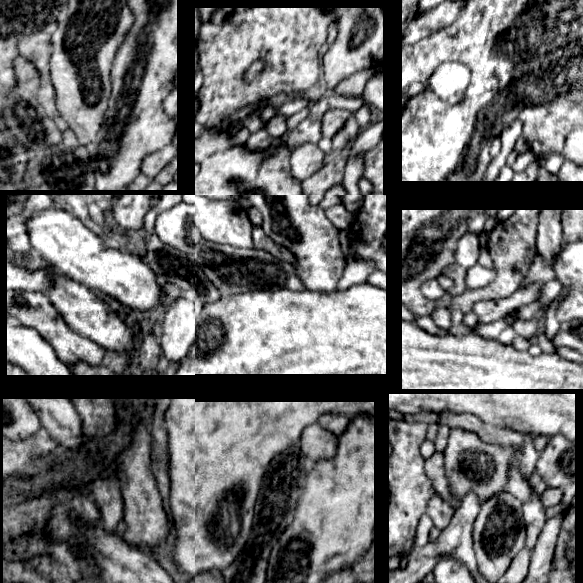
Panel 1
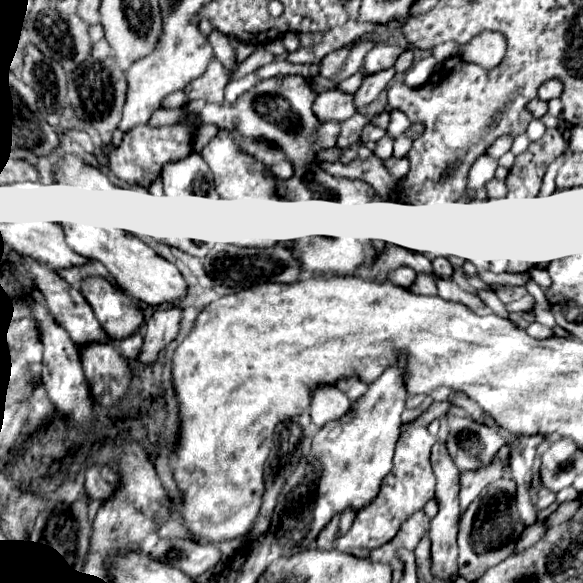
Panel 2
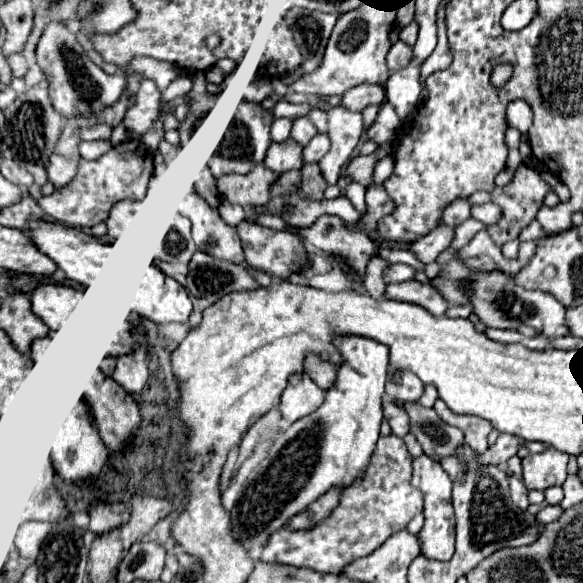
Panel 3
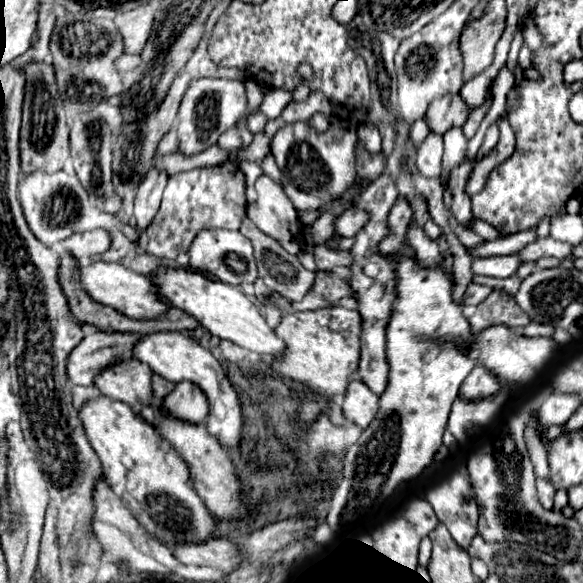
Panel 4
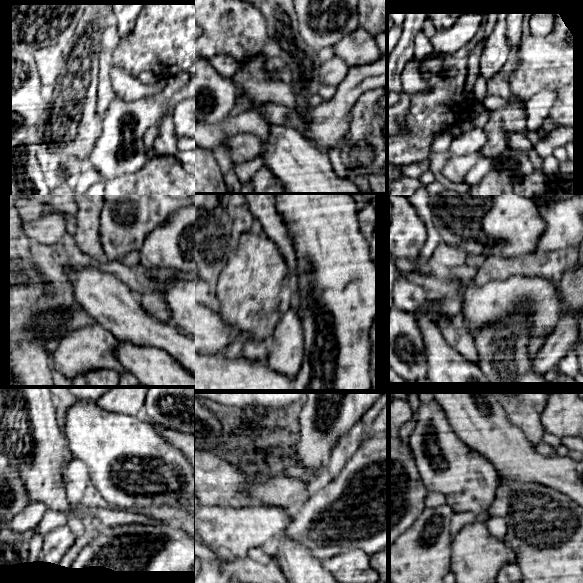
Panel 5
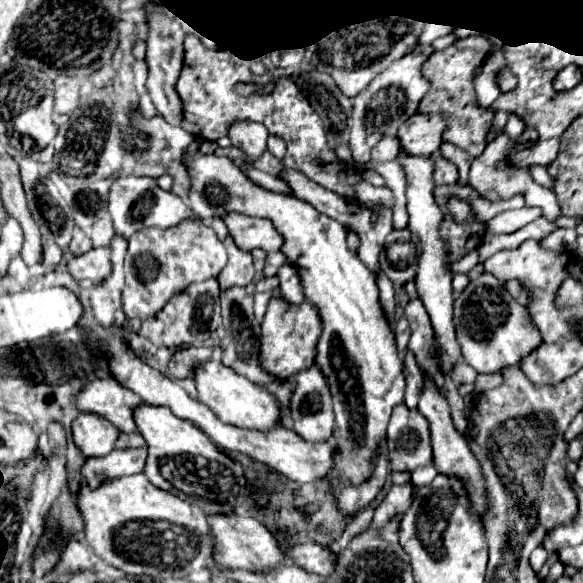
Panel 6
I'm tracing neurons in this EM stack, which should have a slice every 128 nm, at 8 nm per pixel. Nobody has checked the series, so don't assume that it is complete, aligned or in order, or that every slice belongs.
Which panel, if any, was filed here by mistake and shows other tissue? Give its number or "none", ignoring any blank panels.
none

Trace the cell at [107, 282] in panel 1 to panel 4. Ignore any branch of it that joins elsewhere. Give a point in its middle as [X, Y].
[225, 311]

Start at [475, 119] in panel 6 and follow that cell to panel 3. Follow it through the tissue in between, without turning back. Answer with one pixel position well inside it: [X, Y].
[409, 35]

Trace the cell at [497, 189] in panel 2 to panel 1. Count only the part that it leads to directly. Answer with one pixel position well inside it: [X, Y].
[468, 252]

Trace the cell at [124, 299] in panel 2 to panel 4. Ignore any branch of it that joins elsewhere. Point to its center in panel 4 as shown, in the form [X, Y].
[176, 355]

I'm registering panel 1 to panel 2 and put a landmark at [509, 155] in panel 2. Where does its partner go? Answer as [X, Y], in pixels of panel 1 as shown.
[491, 227]

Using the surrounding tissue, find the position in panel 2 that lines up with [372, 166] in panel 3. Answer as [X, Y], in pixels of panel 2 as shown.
[410, 119]

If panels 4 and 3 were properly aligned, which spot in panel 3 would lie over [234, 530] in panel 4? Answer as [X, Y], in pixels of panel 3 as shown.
[152, 498]

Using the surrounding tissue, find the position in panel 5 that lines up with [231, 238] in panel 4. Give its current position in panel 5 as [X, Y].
[184, 210]

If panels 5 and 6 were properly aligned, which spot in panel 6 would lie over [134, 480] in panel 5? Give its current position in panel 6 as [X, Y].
[132, 540]

